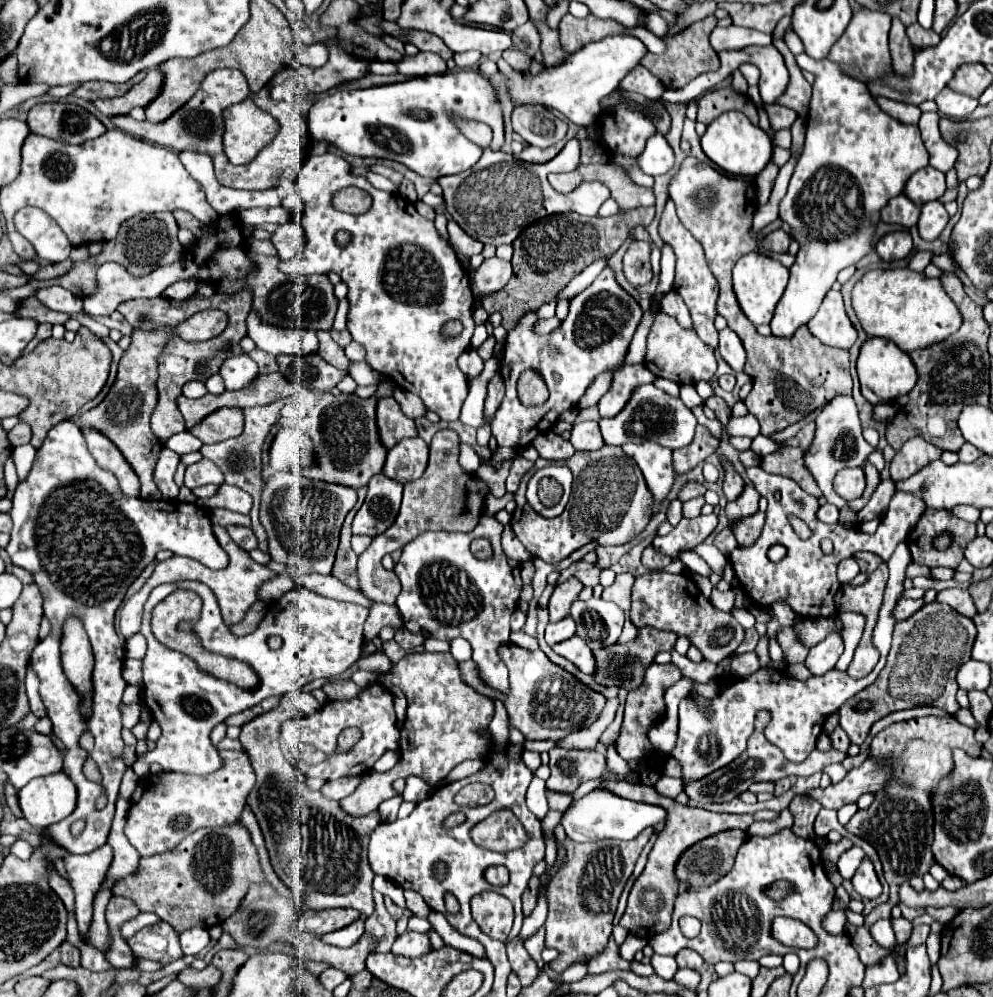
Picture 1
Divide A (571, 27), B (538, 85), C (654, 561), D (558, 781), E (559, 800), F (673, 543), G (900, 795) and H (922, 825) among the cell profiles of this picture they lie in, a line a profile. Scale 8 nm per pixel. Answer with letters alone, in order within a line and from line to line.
A
B
C
D
E
F
G H

